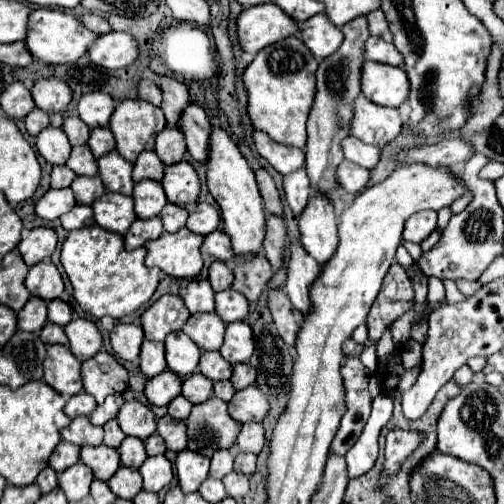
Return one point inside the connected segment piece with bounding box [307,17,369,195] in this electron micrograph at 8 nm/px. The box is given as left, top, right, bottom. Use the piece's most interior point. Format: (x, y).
(338, 76)

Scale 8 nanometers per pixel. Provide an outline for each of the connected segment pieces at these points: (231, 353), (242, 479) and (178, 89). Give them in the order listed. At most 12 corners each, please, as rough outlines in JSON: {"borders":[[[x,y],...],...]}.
{"borders":[[[245,321],[227,325],[219,353],[231,363],[245,363],[255,343]],[[241,473],[223,479],[227,495],[243,499],[249,491],[249,479]],[[159,75],[163,91],[161,109],[169,125],[177,125],[185,103],[191,101],[187,87]]]}

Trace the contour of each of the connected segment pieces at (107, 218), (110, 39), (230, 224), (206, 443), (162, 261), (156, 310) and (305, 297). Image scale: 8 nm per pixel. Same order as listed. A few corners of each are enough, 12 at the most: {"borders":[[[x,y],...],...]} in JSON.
{"borders":[[[105,191],[91,207],[97,225],[125,235],[133,197]],[[129,33],[99,35],[87,57],[105,69],[137,59]],[[211,127],[207,189],[235,255],[257,255],[265,211],[253,169]],[[211,397],[187,419],[187,449],[233,447],[241,423]],[[187,227],[145,243],[147,267],[201,273],[203,237]],[[163,295],[141,315],[145,339],[179,331],[189,311],[179,295]],[[289,243],[285,291],[291,303],[309,311],[309,283],[321,265]]]}

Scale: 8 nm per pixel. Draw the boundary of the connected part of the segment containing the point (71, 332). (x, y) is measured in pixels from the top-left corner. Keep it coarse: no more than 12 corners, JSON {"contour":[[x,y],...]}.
{"contour":[[89,319],[63,327],[79,361],[101,349],[101,333]]}

